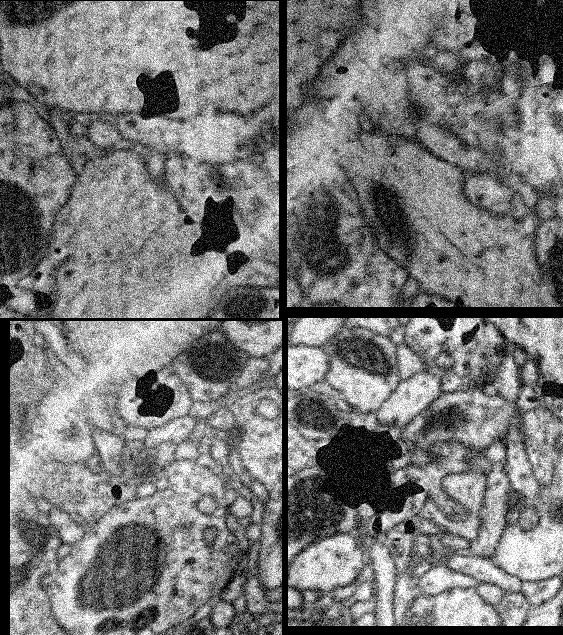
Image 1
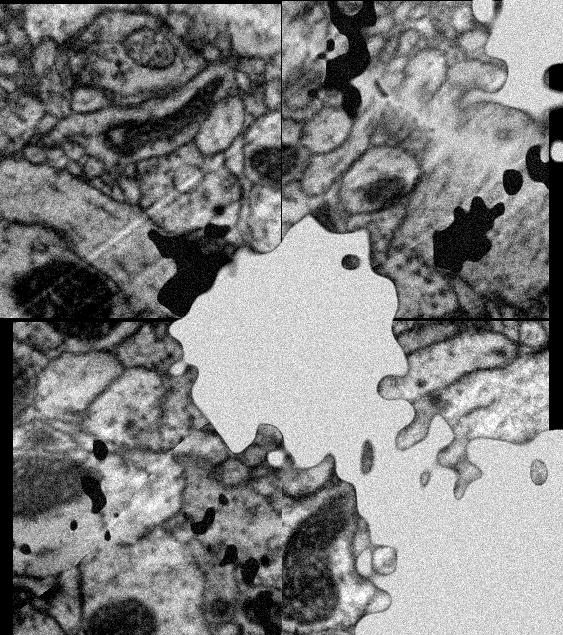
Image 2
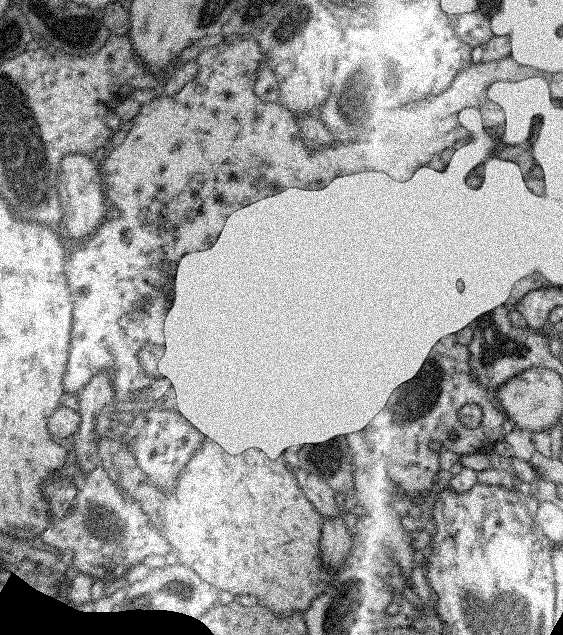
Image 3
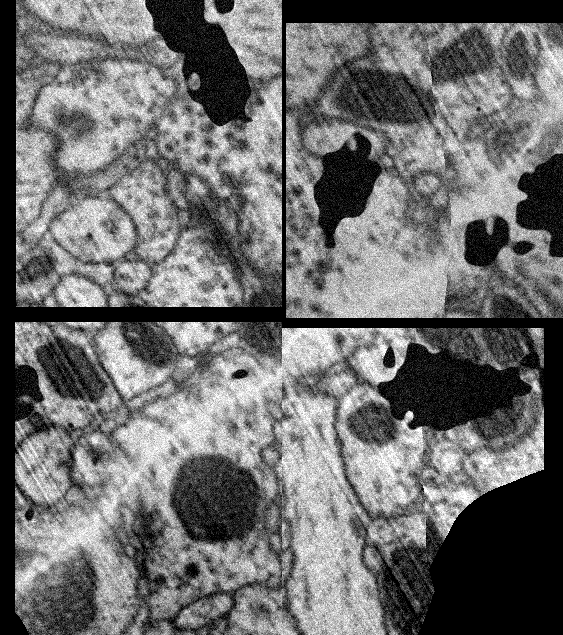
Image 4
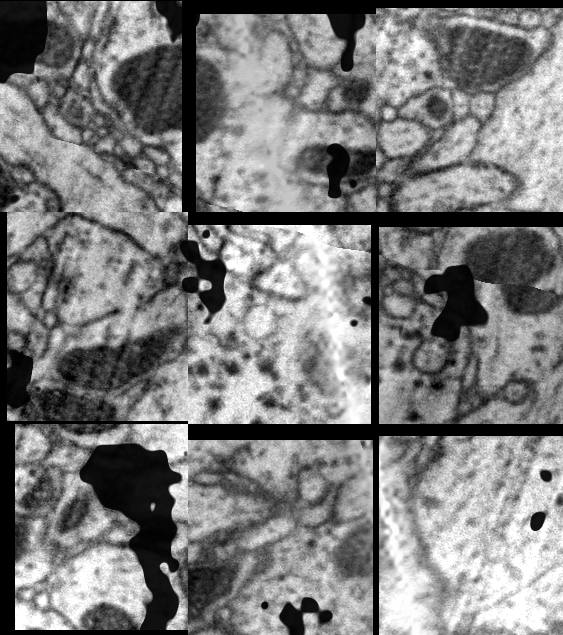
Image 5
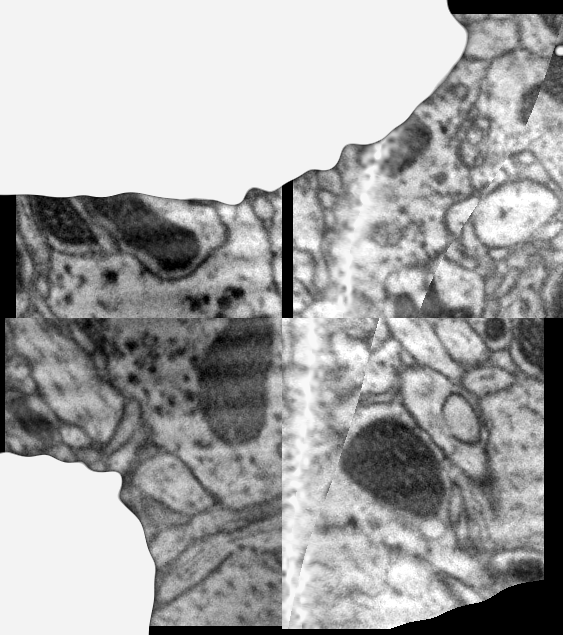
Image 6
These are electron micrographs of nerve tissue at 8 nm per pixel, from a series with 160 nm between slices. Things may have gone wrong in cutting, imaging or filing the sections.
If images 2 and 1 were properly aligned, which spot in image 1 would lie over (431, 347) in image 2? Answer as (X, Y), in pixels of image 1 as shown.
(204, 163)

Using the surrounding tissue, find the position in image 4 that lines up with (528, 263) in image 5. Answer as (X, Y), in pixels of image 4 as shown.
(46, 111)

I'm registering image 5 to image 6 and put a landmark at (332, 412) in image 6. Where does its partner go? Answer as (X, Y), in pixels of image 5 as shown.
(409, 254)

